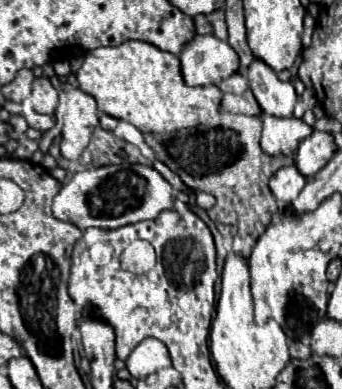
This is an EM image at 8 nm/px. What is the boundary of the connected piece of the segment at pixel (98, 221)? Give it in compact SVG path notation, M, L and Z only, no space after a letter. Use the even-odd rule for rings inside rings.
M119 164L75 172L59 188L51 210L57 220L71 222L81 230L89 226L113 230L125 224L155 218L161 210L171 208L171 198L171 186L153 168L143 164Z

